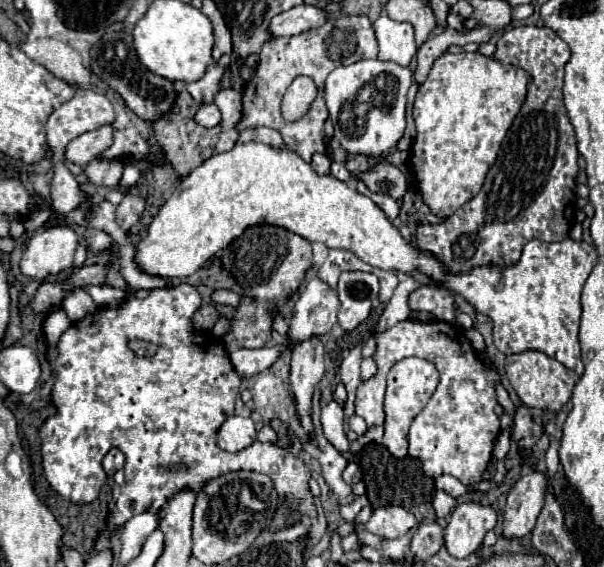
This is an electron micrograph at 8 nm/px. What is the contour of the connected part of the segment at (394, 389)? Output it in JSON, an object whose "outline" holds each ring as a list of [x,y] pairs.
{"outline":[[[407,357],[399,361],[387,377],[387,393],[385,393],[385,435],[383,445],[389,449],[389,453],[397,459],[403,459],[407,455],[407,431],[411,427],[411,421],[421,413],[421,409],[427,405],[431,395],[435,393],[439,383],[439,373],[433,363],[419,359],[419,357]]]}

